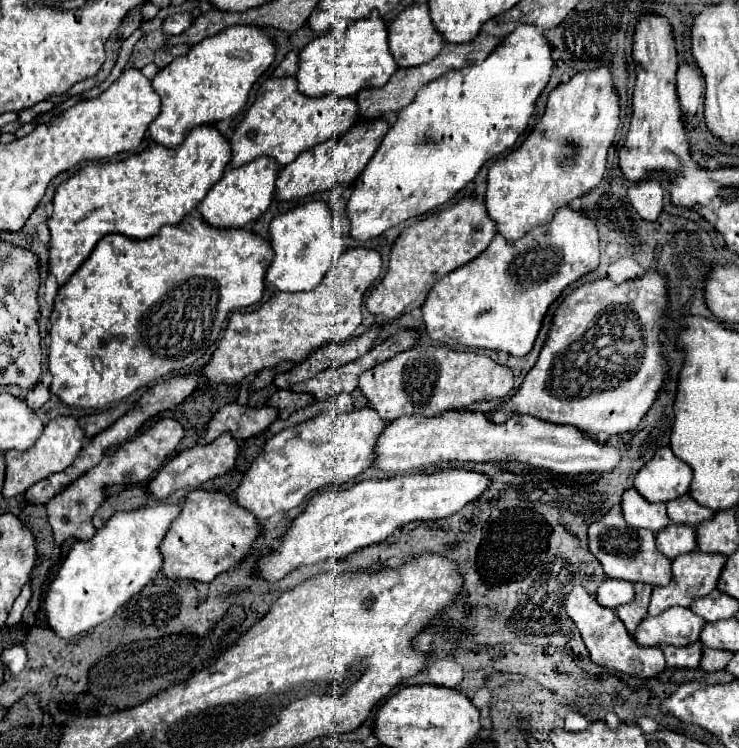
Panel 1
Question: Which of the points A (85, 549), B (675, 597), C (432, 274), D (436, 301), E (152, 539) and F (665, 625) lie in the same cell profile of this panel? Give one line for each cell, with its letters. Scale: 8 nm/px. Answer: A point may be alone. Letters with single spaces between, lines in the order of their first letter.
A E
B
C
D
F

